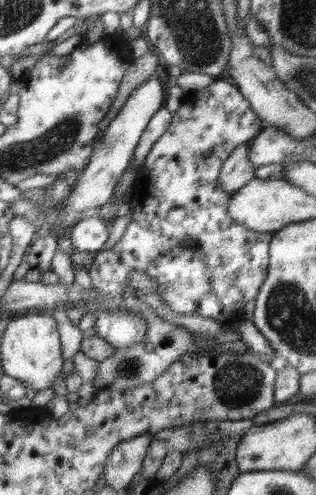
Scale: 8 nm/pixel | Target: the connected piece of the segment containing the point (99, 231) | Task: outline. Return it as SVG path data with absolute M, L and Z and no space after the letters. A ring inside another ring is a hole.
M101 217L83 219L74 224L67 235L72 239L73 247L80 252L97 252L109 235L109 226Z

